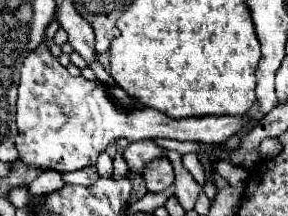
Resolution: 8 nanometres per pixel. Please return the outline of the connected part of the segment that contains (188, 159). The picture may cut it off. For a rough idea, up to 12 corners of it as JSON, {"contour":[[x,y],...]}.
{"contour":[[195,153],[182,157],[184,167],[203,186],[204,169]]}

